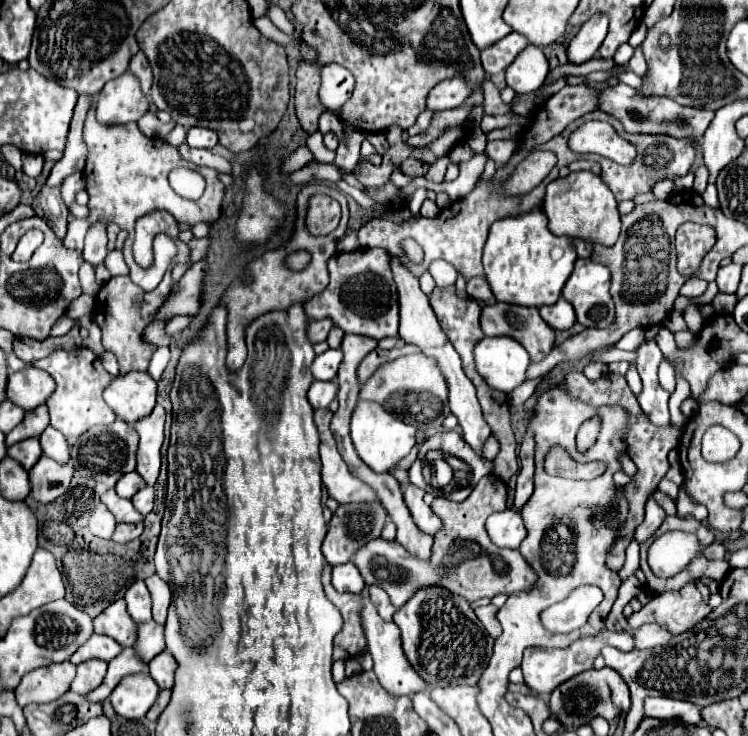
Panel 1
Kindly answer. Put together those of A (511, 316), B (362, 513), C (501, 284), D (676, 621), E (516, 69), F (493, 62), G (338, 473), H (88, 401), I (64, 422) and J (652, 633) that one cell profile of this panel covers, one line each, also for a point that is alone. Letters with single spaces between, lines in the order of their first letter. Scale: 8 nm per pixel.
A
B
C
D
E
F
G
H I
J

